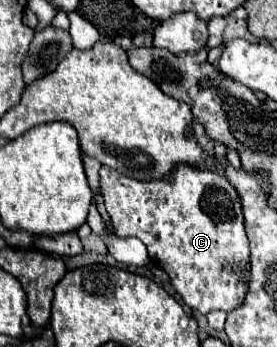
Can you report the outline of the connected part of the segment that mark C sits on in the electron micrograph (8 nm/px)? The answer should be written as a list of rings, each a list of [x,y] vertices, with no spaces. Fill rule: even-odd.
[[[102,167],[100,169],[100,187],[106,203],[106,211],[110,215],[110,223],[118,237],[138,237],[146,249],[148,257],[168,273],[172,287],[182,295],[184,303],[190,309],[200,313],[210,313],[214,309],[232,311],[242,305],[248,293],[248,239],[244,233],[244,217],[238,201],[236,189],[224,181],[214,171],[178,167],[168,179],[162,181],[138,181],[118,173],[116,169]],[[226,263],[240,267],[240,271],[226,271]]]

